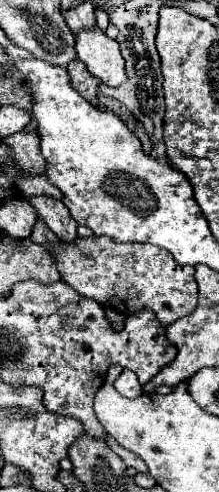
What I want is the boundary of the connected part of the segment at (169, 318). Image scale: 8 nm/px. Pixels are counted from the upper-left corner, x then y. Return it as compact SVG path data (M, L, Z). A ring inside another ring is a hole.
M36 221L30 239L46 247L54 259L62 281L70 283L80 295L96 299L122 315L134 315L142 309L156 313L162 327L194 311L198 303L198 285L194 267L180 267L164 249L146 243L118 243L112 237L76 237L72 243L54 235L44 221Z

